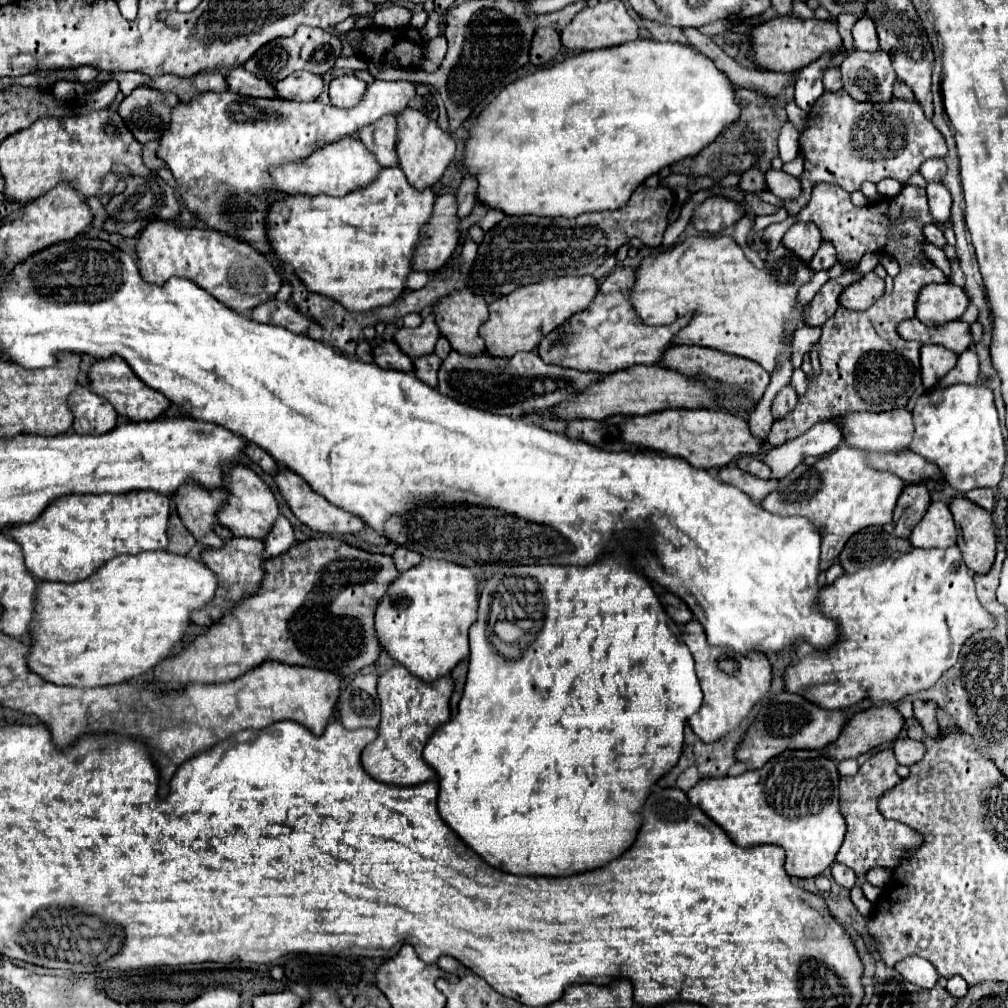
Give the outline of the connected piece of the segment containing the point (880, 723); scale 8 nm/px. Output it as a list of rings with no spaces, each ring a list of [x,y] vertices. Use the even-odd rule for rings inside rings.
[[[884,704],[884,706],[874,706],[874,708],[868,708],[864,712],[858,712],[854,714],[848,724],[844,724],[840,736],[836,742],[828,744],[822,754],[826,758],[832,758],[834,762],[842,762],[842,760],[848,760],[848,758],[858,758],[860,754],[866,754],[874,748],[880,748],[882,744],[890,744],[898,738],[900,730],[902,730],[902,724],[904,724],[904,718],[902,714],[890,706],[890,704]]]

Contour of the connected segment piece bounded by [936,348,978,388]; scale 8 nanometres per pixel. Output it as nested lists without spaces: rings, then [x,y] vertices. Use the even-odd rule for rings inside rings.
[[[968,348],[958,356],[958,364],[954,366],[954,370],[950,370],[936,384],[936,388],[944,388],[952,384],[976,384],[976,382],[978,382],[978,356],[972,348]]]

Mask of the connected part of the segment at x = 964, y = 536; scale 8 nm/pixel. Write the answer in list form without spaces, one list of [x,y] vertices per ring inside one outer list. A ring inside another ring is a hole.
[[[952,498],[948,508],[958,528],[958,548],[964,562],[976,574],[986,574],[996,556],[996,534],[992,514],[968,498]]]

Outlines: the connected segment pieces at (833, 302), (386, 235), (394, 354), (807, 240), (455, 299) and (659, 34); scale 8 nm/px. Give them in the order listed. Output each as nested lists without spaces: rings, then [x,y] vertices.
[[[844,272],[834,280],[828,280],[820,292],[814,296],[814,300],[808,306],[808,322],[804,322],[806,326],[822,326],[838,308],[838,296],[840,292],[850,286],[852,282],[860,280],[862,274],[856,272]]]
[[[382,168],[372,186],[352,190],[342,198],[328,194],[308,196],[292,194],[272,202],[268,208],[268,242],[282,264],[290,264],[294,274],[310,292],[328,296],[340,302],[350,312],[368,312],[378,306],[388,306],[402,292],[408,274],[412,272],[412,254],[420,240],[420,230],[428,222],[434,206],[434,192],[416,190],[408,184],[404,172],[396,168]]]
[[[384,342],[376,346],[372,352],[374,352],[374,362],[380,368],[412,372],[412,360],[404,352],[400,352],[400,348],[394,342]]]
[[[796,222],[784,234],[782,244],[788,246],[788,250],[792,250],[798,258],[804,258],[804,262],[810,262],[822,244],[822,236],[812,222]]]
[[[456,290],[450,292],[446,296],[442,296],[434,306],[432,306],[432,314],[436,318],[436,326],[440,330],[442,336],[448,338],[448,342],[452,344],[452,348],[460,354],[484,354],[484,340],[478,334],[480,324],[488,318],[488,304],[484,302],[484,298],[472,294],[470,290]]]
[[[642,20],[644,22],[644,26],[646,26],[646,30],[656,38],[656,40],[662,40],[662,42],[682,42],[682,44],[686,44],[686,46],[692,46],[690,42],[688,42],[688,38],[684,38],[684,32],[680,30],[680,28],[674,28],[674,26],[656,26],[654,22],[650,22],[650,20]]]

